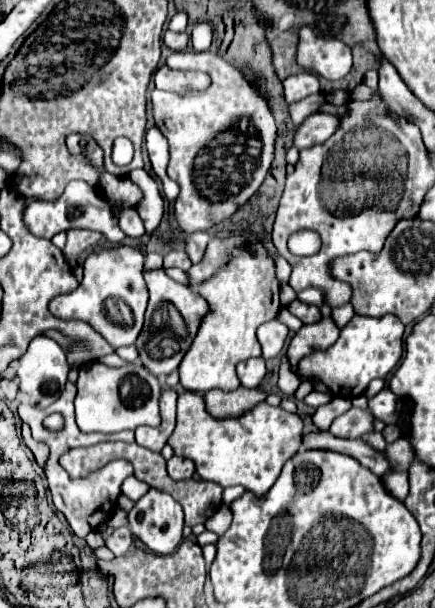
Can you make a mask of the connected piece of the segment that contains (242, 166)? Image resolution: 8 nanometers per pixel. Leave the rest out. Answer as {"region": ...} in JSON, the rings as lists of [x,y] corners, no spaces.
{"region":[[[173,51],[167,57],[167,65],[175,69],[197,69],[211,77],[211,85],[201,93],[187,93],[183,97],[175,93],[153,91],[151,101],[155,105],[155,125],[169,141],[169,167],[167,175],[179,183],[181,193],[175,199],[175,219],[185,233],[209,231],[213,225],[229,219],[237,207],[241,207],[263,183],[265,175],[271,169],[273,161],[273,143],[275,143],[275,121],[267,103],[259,97],[255,89],[241,77],[241,73],[231,67],[213,51]]]}

